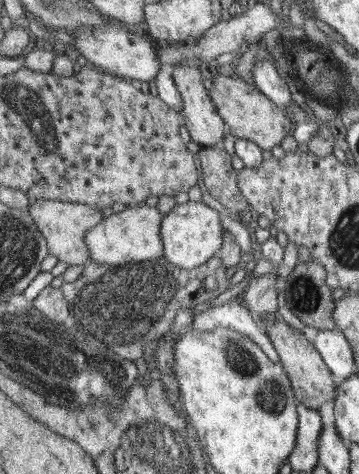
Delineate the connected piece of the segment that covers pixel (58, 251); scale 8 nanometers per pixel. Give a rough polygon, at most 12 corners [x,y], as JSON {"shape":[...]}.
{"shape":[[33,199],[29,214],[52,255],[70,266],[92,259],[87,231],[101,210]]}

